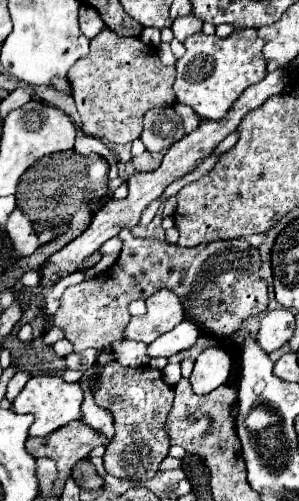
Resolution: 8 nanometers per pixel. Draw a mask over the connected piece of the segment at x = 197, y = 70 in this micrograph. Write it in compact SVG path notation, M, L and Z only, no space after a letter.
M242 28L234 34L230 34L228 38L218 38L218 36L206 36L204 32L198 32L194 36L188 36L184 40L186 46L186 54L176 60L176 82L174 82L174 92L180 104L190 106L200 118L208 118L208 120L220 120L222 116L226 116L228 108L234 104L234 100L238 100L238 96L252 84L258 84L264 76L266 76L266 60L262 56L262 46L264 40L260 40L256 36L256 30L252 28Z

